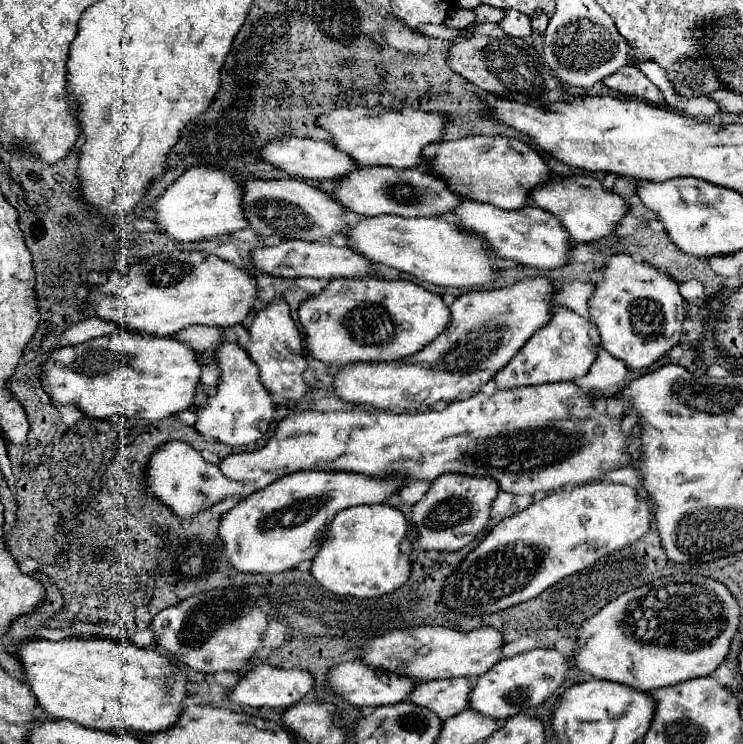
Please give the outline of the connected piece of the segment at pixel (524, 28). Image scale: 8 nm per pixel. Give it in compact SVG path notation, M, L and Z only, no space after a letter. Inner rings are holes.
M504 10L504 18L500 22L500 28L508 36L516 36L516 38L530 38L532 36L530 18L524 16L522 12L516 12L516 10Z

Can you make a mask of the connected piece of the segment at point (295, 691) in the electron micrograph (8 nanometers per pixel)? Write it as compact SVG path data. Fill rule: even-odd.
M268 664L254 666L242 680L232 688L230 698L240 706L254 706L254 708L290 708L298 700L302 700L314 688L314 676L308 670L300 668L274 668Z

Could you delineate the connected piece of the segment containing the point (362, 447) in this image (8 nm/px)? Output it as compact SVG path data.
M568 382L568 384L542 384L542 386L536 386L536 388L510 388L510 390L498 390L494 394L484 394L484 392L476 392L474 396L470 396L468 400L456 400L452 404L448 404L444 410L426 410L426 412L402 412L402 414L392 414L392 412L364 412L364 410L342 410L342 412L294 412L290 414L288 418L284 418L274 436L268 440L268 444L256 452L240 452L240 454L232 454L228 458L224 458L220 464L210 464L202 458L202 454L198 450L194 450L192 446L184 444L184 442L168 442L164 444L150 460L148 464L148 492L152 492L160 502L164 502L166 506L172 508L172 512L176 512L176 516L180 518L190 518L194 516L196 512L204 510L204 508L210 508L214 504L218 504L220 500L224 498L230 498L230 496L248 496L256 490L262 490L266 488L268 484L272 484L274 480L286 476L286 474L292 474L292 472L298 472L298 470L346 470L346 472L360 472L360 474L366 474L366 476L390 476L390 474L402 474L406 476L408 480L410 478L420 478L420 480L436 480L438 476L442 474L448 474L448 472L462 472L462 474L470 474L470 476L492 476L498 480L500 484L500 490L504 492L512 492L512 494L542 494L542 492L552 492L552 490L558 490L562 486L578 486L578 484L586 484L590 480L602 480L606 472L610 470L616 470L616 468L622 468L622 466L632 466L634 464L634 458L628 450L630 446L630 434L622 432L620 424L622 424L622 418L618 416L610 416L610 414L602 414L594 408L594 394L592 392L586 392L582 390L580 386L576 386L574 382Z

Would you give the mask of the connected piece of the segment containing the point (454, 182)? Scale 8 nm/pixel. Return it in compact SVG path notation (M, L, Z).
M466 136L452 142L430 144L424 148L424 158L432 172L448 180L446 184L452 190L462 192L470 200L488 202L504 210L528 206L530 192L552 178L552 172L538 150L524 140L510 136Z

